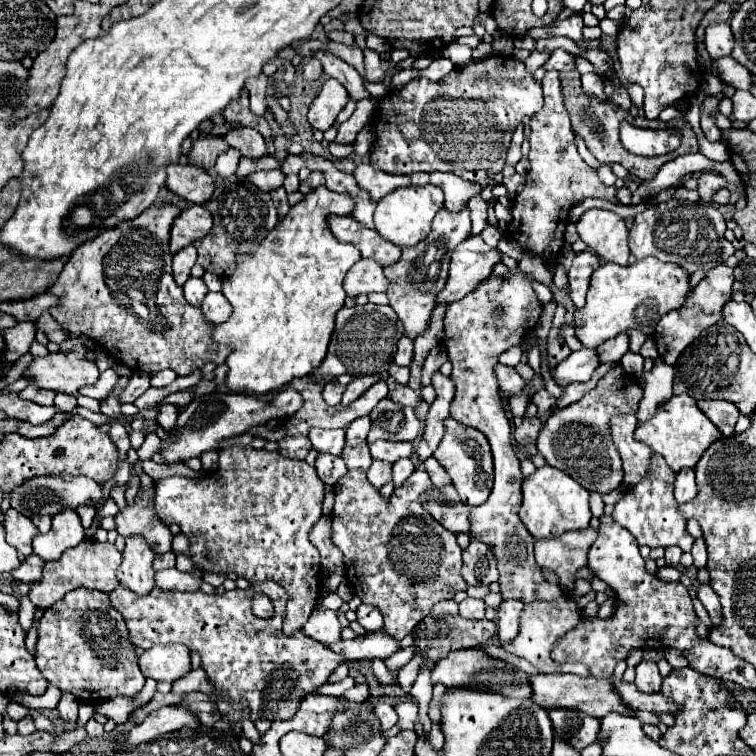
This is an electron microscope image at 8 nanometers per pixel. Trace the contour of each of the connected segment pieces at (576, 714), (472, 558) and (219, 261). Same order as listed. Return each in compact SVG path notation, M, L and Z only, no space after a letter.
M554 709L550 711L550 719L556 731L564 735L566 741L572 743L578 751L592 745L598 739L600 721L596 717L590 717L580 711L566 711L566 709Z
M470 539L470 545L462 551L462 561L462 577L468 585L490 585L498 581L496 559L488 543Z
M216 179L216 189L212 197L204 203L204 207L212 213L214 225L210 229L212 233L196 241L194 247L198 249L198 263L206 271L216 273L218 277L232 275L236 265L234 255L256 251L266 231L272 231L278 223L278 211L272 203L270 193L260 191L256 185L248 183L246 179Z

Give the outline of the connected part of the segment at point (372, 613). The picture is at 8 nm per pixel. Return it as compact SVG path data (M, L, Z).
M360 605L356 613L358 613L356 621L366 631L378 631L378 629L382 629L382 613L376 607L372 607L372 605Z

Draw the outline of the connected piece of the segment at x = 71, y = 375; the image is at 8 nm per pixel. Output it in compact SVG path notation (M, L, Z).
M76 347L72 353L36 357L28 369L32 371L34 385L68 395L76 395L84 385L94 385L100 377L98 367L86 359L82 347Z

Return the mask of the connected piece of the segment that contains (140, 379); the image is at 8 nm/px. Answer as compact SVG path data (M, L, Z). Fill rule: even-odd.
M136 373L136 375L132 375L130 385L122 391L120 401L122 401L122 403L132 403L132 401L134 401L136 397L140 397L148 387L150 387L150 375Z

